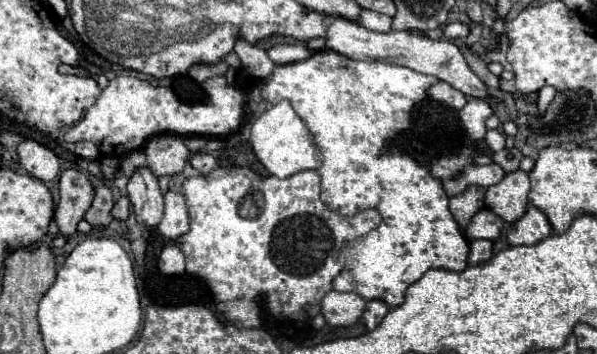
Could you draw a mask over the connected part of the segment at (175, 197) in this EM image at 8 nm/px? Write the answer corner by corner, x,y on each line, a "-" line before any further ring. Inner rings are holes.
168,191
164,195
164,203
166,209
158,225
158,231
168,239
176,239
178,235
184,235
188,231
188,211
186,211
184,195
176,191

